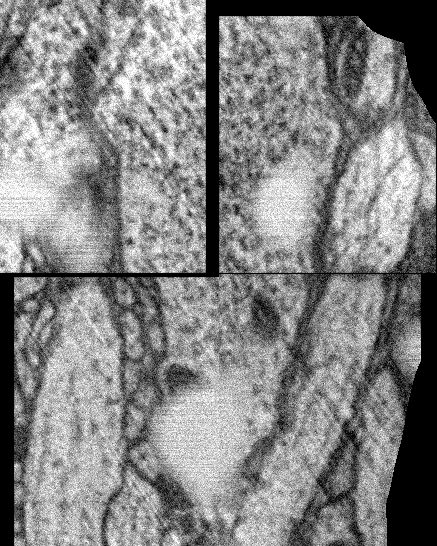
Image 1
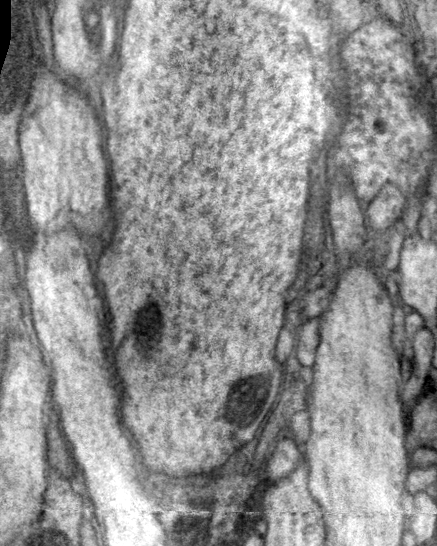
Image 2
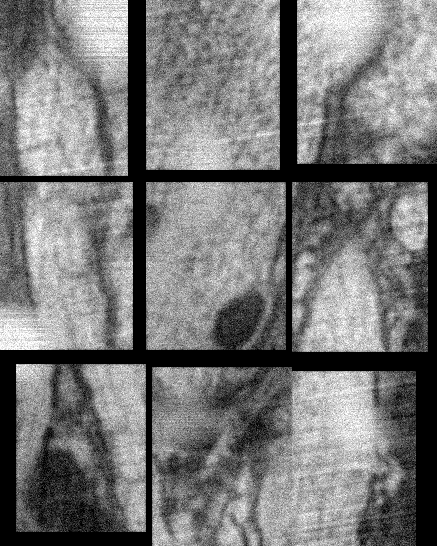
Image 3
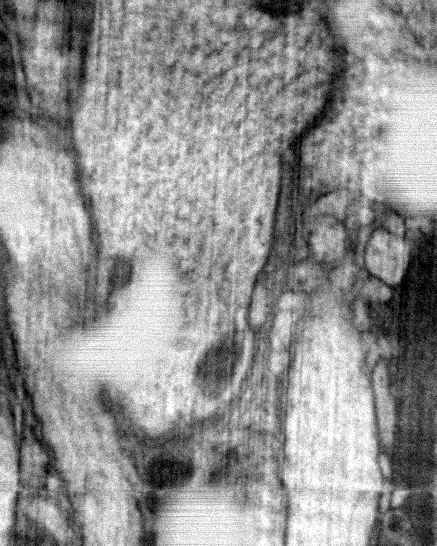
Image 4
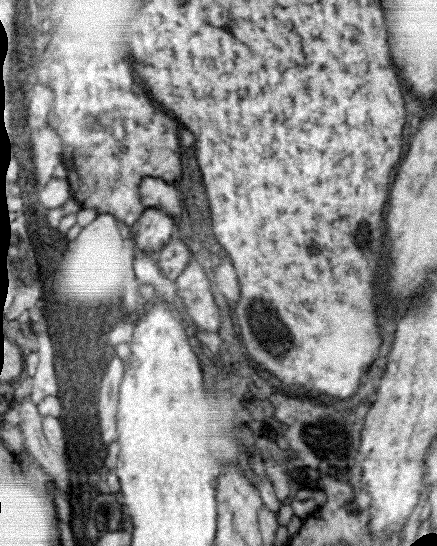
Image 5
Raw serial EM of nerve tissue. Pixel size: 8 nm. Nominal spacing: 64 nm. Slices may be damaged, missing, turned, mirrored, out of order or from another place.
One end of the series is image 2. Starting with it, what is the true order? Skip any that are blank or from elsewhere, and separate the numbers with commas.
2, 1, 3, 4, 5

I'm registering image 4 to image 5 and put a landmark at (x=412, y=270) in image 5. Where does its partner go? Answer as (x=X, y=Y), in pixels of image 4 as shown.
(x=75, y=303)

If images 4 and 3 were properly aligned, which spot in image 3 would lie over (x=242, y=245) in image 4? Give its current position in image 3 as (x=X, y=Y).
(x=272, y=197)

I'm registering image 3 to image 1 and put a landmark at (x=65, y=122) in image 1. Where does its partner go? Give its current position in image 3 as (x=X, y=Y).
(x=382, y=67)

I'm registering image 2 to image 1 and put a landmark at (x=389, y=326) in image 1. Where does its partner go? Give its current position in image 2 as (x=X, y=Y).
(x=23, y=311)

